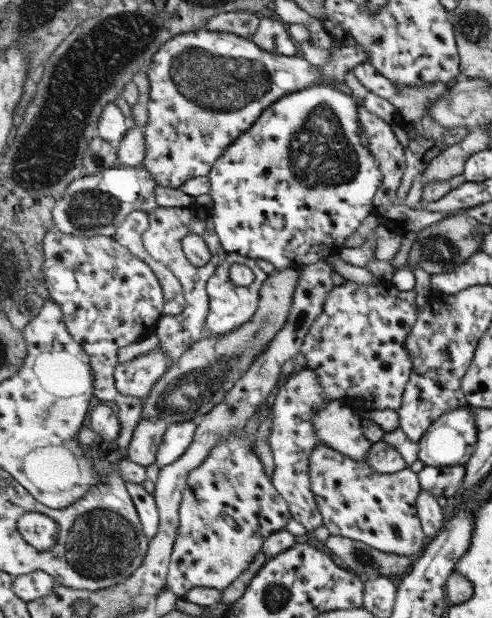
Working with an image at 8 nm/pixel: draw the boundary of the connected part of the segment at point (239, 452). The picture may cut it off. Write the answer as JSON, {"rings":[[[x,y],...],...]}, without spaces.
{"rings":[[[245,429],[229,433],[187,480],[180,528],[168,572],[168,587],[180,598],[197,587],[225,590],[256,560],[265,541],[285,529],[290,506],[267,476]]]}

